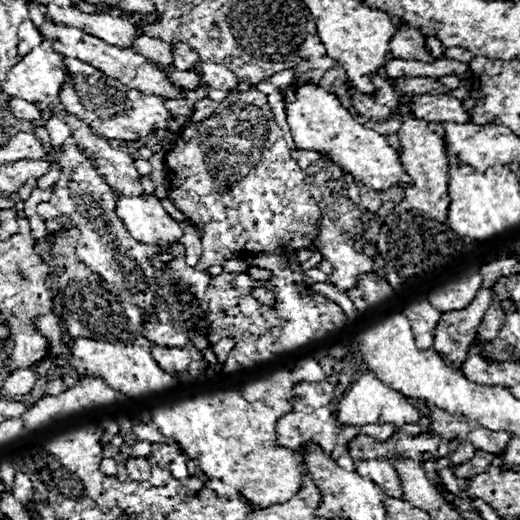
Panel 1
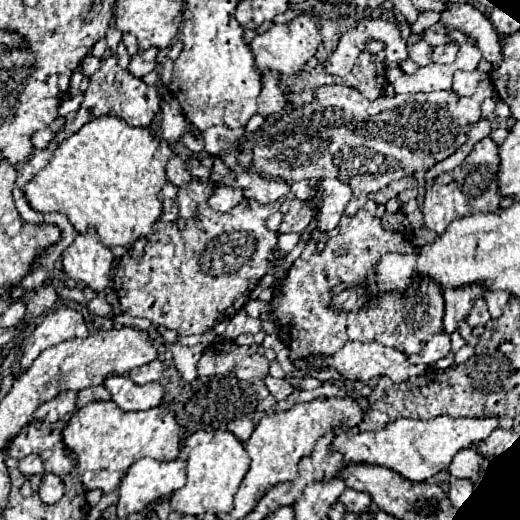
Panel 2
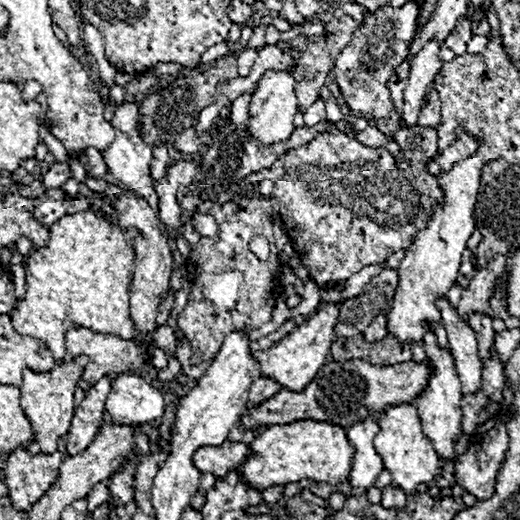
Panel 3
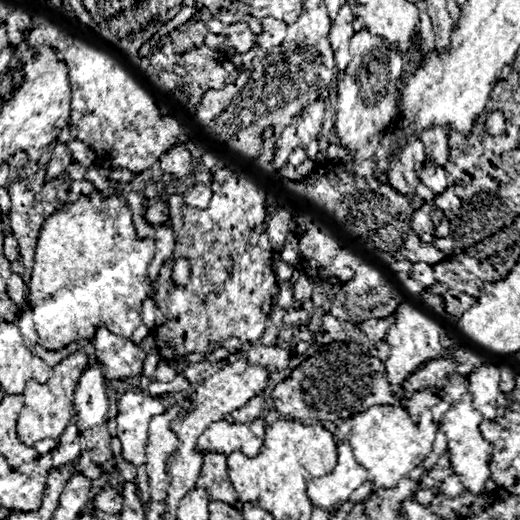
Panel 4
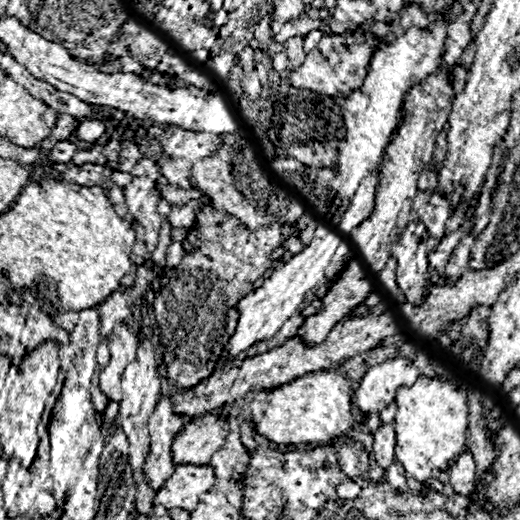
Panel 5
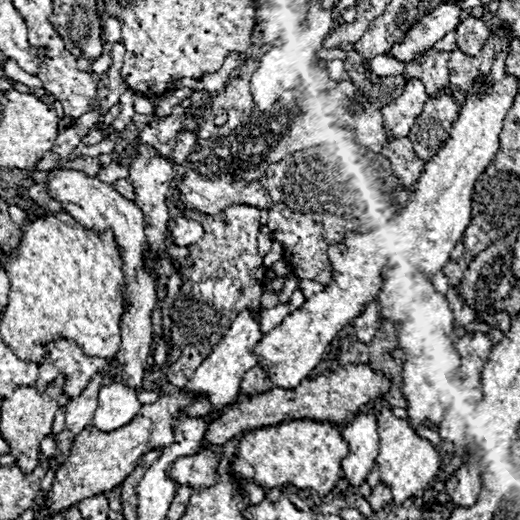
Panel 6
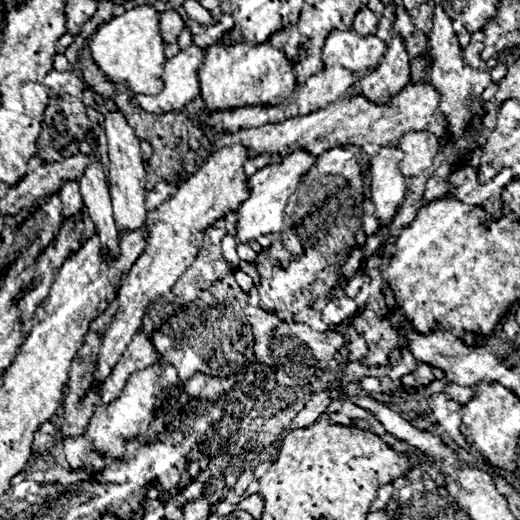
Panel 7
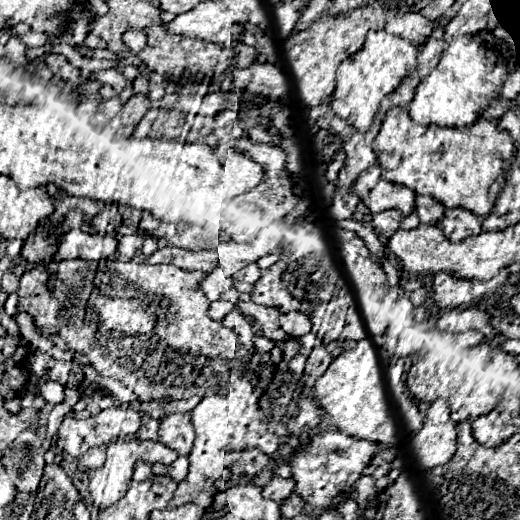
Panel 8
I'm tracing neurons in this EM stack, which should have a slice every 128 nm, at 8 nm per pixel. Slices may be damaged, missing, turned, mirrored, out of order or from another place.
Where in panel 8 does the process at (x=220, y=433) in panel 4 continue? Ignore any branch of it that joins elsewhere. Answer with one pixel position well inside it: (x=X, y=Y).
(x=378, y=195)

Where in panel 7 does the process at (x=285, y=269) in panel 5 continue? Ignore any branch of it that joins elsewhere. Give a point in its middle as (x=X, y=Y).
(x=263, y=212)

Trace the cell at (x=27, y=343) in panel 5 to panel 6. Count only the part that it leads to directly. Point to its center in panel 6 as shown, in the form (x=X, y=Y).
(x=66, y=359)

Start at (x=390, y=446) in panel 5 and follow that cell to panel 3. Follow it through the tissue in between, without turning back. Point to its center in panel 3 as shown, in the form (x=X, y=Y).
(x=392, y=498)

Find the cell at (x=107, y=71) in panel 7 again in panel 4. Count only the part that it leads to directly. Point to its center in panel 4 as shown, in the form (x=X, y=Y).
(x=396, y=447)

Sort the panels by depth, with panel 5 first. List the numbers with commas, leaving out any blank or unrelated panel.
5, 7, 6, 3, 1, 4, 2, 8

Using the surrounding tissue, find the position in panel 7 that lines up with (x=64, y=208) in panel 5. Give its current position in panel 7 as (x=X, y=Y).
(x=458, y=310)

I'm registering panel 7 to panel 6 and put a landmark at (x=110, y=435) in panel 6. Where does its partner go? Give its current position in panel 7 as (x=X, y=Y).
(x=418, y=117)

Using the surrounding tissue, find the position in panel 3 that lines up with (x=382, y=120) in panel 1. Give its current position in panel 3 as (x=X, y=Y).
(x=451, y=334)

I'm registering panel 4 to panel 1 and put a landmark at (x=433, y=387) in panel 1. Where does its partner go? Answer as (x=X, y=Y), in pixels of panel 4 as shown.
(x=162, y=468)

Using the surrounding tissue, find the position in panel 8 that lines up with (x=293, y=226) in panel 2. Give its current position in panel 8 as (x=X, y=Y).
(x=249, y=266)

